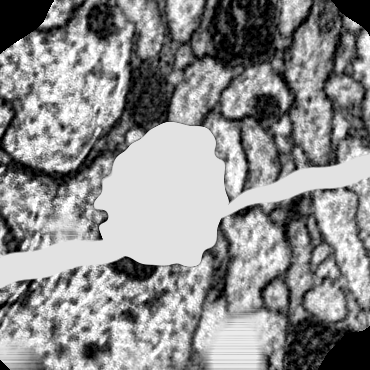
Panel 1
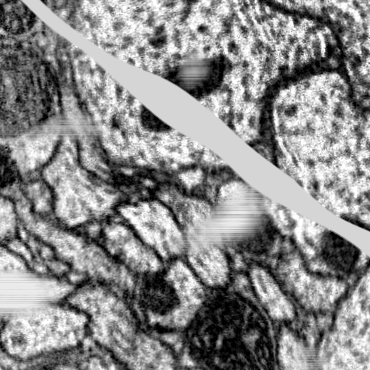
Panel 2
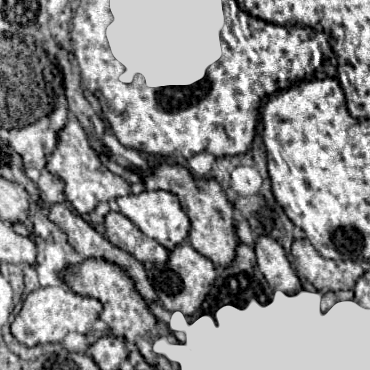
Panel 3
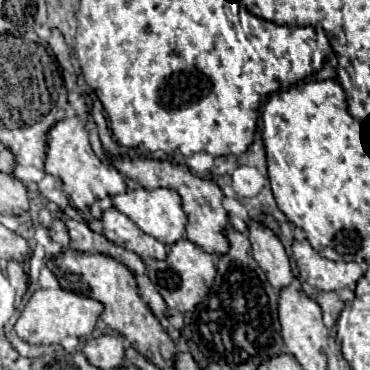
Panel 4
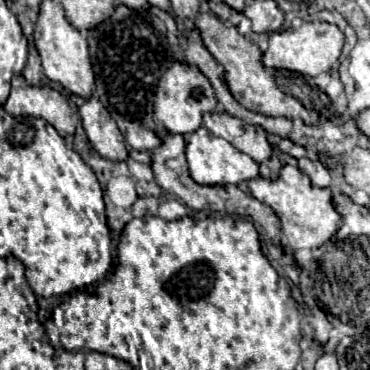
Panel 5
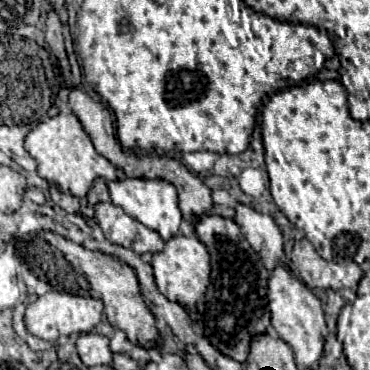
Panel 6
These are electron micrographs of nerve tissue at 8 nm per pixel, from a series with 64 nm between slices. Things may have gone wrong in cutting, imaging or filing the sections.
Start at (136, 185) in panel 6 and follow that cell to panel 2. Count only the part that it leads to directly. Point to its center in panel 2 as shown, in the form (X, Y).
(156, 224)

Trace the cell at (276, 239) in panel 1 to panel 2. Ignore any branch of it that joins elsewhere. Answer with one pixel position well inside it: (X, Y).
(82, 198)

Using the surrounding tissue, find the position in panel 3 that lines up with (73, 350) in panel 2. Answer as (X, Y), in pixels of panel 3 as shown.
(84, 336)

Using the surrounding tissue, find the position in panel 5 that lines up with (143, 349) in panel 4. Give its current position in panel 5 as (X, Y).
(220, 19)

